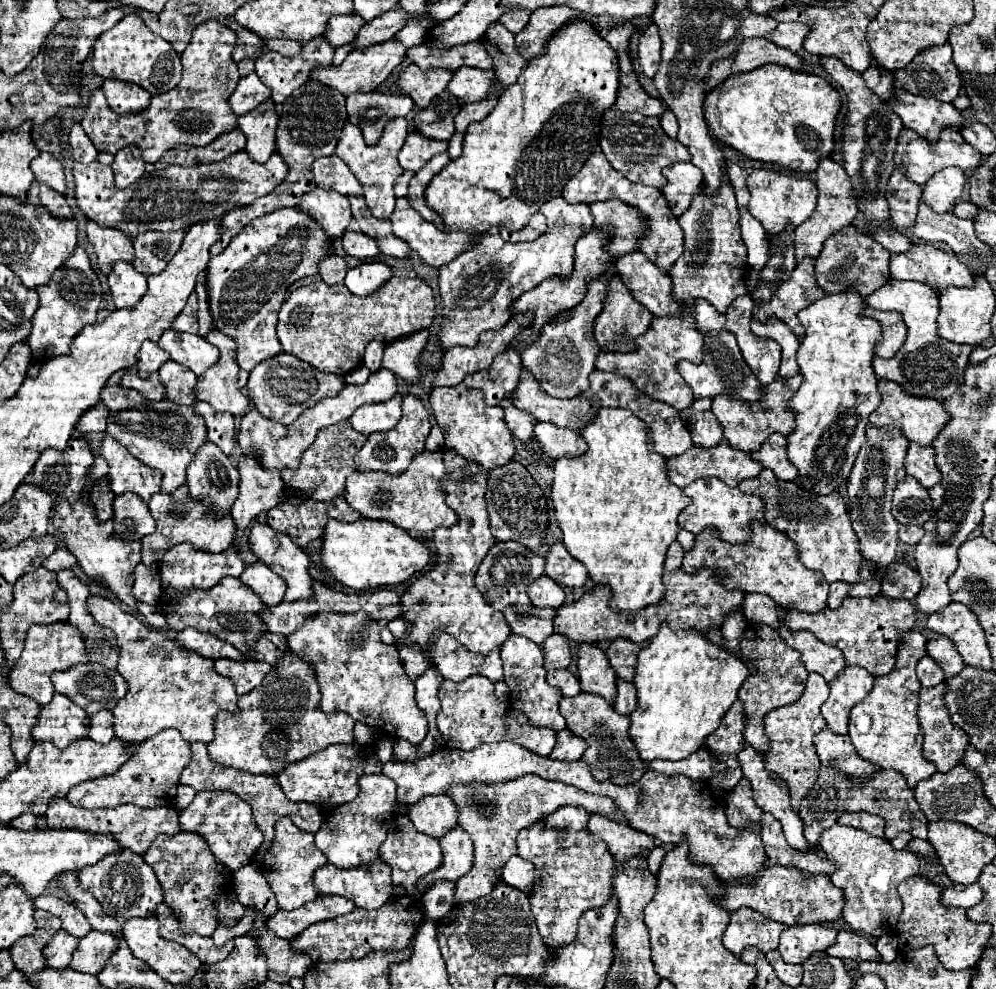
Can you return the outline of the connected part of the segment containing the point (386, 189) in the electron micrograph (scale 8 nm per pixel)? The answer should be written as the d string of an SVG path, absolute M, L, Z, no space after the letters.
M405 118L391 120L385 126L385 132L383 132L383 138L381 138L379 146L367 146L365 140L363 140L361 128L357 128L357 126L349 124L349 122L341 130L341 138L339 138L335 154L349 166L349 170L355 174L355 178L363 184L367 206L369 206L369 210L371 210L371 214L375 218L389 218L393 214L393 210L395 210L393 184L403 174L403 168L397 162L397 152L401 150L401 144L405 142L407 134L409 134L409 126L407 126Z

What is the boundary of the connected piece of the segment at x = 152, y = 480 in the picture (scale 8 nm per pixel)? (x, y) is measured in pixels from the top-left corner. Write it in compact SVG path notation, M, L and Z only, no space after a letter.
M105 434L101 440L99 454L109 464L109 486L113 494L135 492L143 502L147 502L161 488L161 474L145 464L141 464L123 444Z

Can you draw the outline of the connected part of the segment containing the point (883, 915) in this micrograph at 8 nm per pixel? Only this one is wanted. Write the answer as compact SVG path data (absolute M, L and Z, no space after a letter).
M833 824L821 834L819 846L837 864L831 878L837 888L845 890L843 918L851 924L851 928L877 938L895 932L903 908L897 886L919 872L919 858L909 850L895 850L885 838L875 838L867 832L841 824Z

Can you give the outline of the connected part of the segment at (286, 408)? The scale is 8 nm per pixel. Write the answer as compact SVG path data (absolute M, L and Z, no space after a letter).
M279 354L275 358L269 358L265 362L261 362L251 374L249 374L249 398L255 404L255 408L269 420L281 422L281 424L293 424L297 420L297 416L315 406L319 400L327 398L327 396L337 396L345 386L345 378L339 374L327 374L321 372L317 368L313 368L311 364L305 364L303 360L297 360L291 354Z

